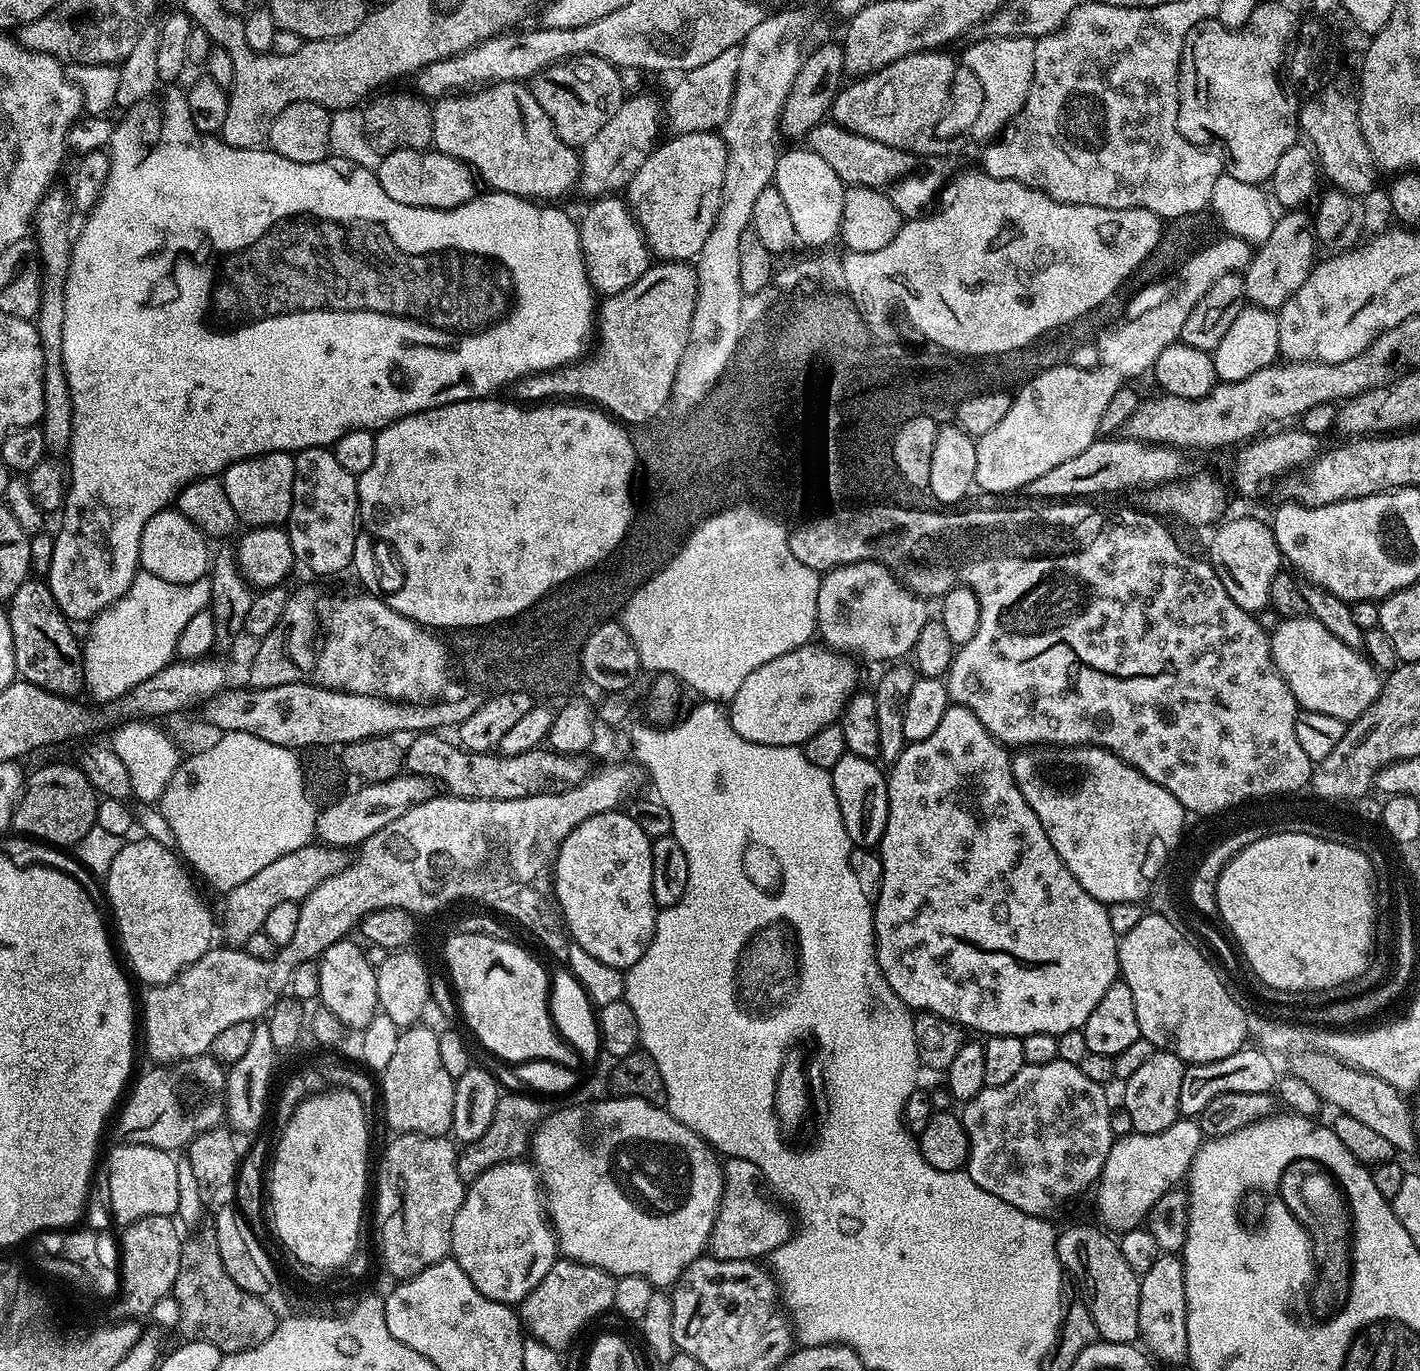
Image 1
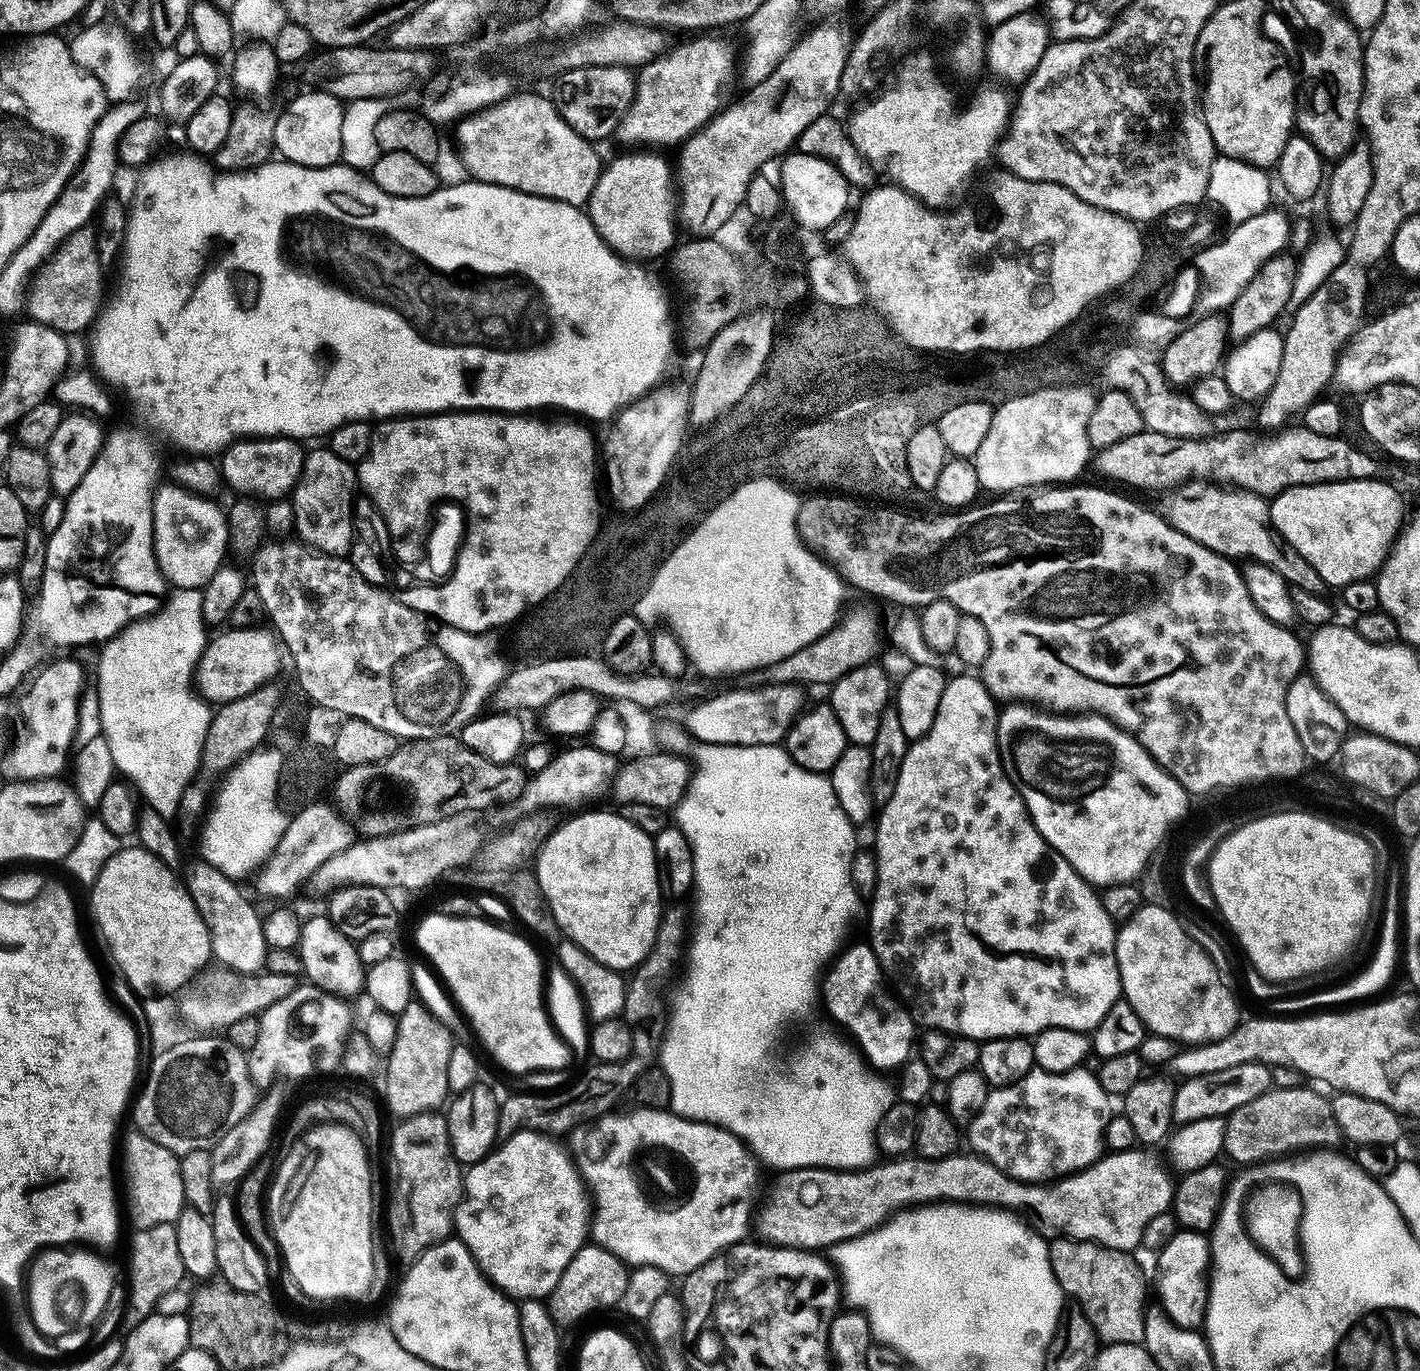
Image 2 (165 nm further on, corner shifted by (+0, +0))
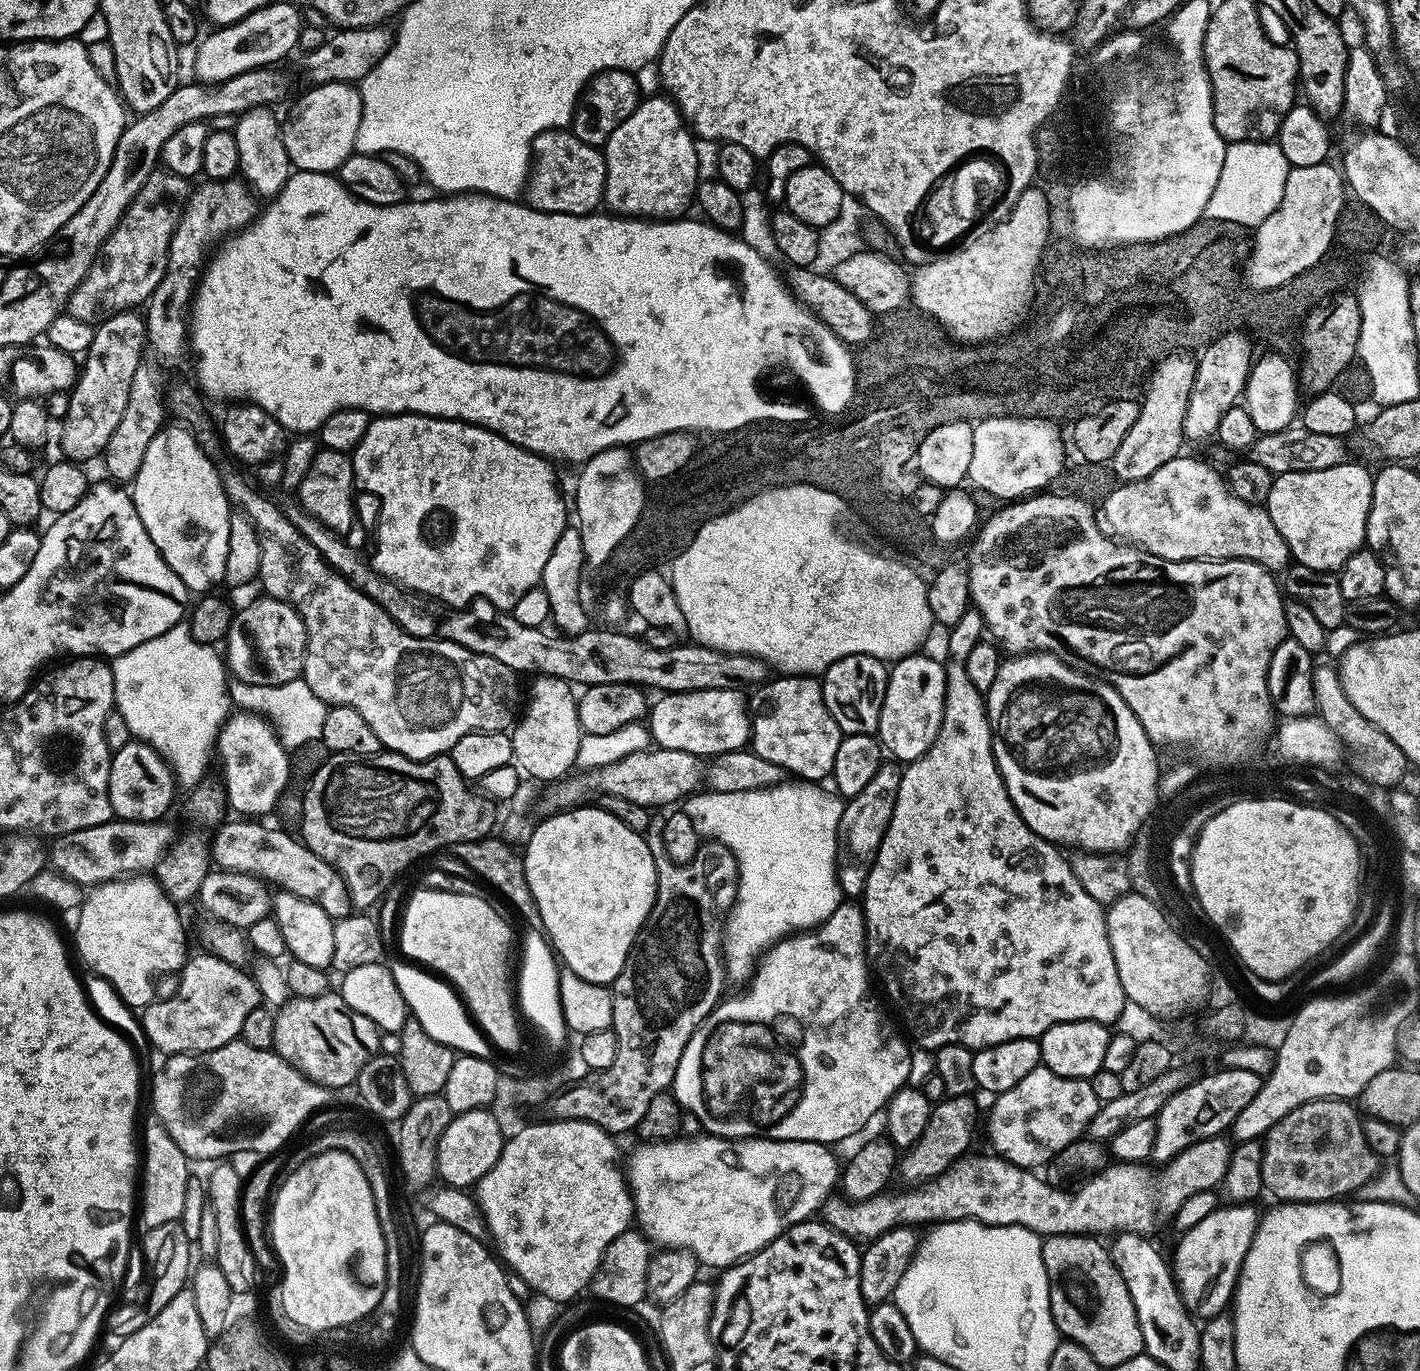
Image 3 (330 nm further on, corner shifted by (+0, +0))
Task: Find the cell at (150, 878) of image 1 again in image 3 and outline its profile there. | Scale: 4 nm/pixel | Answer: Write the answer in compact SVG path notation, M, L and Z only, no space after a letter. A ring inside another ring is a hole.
M133 874L118 880L111 880L105 884L95 885L95 887L85 895L84 902L78 909L78 915L76 917L80 917L76 920L76 952L80 955L81 962L84 963L94 975L101 976L101 978L120 995L121 1002L128 1008L143 1010L147 1008L149 1004L153 1003L158 996L158 993L156 993L155 980L158 979L159 976L166 975L167 972L173 972L173 974L179 973L190 955L188 944L184 941L184 924L180 921L180 912L176 908L179 907L160 889L160 884L155 878L148 874Z

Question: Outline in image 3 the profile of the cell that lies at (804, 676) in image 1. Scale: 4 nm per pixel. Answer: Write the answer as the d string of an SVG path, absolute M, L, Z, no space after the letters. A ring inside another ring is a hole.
M727 688L726 690L698 690L697 692L670 692L661 695L660 701L650 708L650 715L646 723L652 727L652 736L659 747L666 750L686 750L690 754L701 758L719 758L728 752L739 752L749 743L752 734L752 721L750 719L750 704L744 700L740 688Z

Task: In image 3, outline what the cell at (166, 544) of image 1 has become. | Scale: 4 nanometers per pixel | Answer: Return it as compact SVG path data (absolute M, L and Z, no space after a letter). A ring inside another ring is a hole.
M174 427L161 428L154 442L150 442L138 474L130 481L130 495L146 534L150 534L150 542L158 546L158 554L162 554L166 566L182 578L189 593L208 594L215 584L224 584L224 554L230 550L230 518L234 512L225 501L217 465L208 464L209 457L202 454L200 443L192 439L191 432Z

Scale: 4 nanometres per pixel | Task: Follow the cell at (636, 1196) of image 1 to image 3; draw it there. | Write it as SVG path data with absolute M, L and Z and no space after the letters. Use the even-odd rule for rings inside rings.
M699 1134L700 1136L692 1136L689 1140L680 1140L681 1138L673 1138L667 1140L657 1140L655 1142L644 1142L639 1146L640 1149L633 1154L628 1160L628 1168L626 1164L626 1183L632 1194L632 1207L634 1209L634 1220L638 1225L639 1231L648 1237L653 1245L659 1246L661 1249L679 1248L687 1250L696 1257L701 1265L709 1264L715 1270L723 1270L739 1264L741 1260L747 1260L749 1256L753 1256L755 1252L762 1251L767 1244L774 1242L783 1236L788 1228L792 1228L796 1224L801 1224L803 1220L809 1219L813 1214L821 1211L822 1205L829 1196L833 1195L832 1188L842 1176L842 1164L836 1161L836 1156L831 1147L818 1142L802 1142L801 1140L766 1140L763 1138L753 1138L750 1140L727 1140L725 1136L709 1136L707 1134Z

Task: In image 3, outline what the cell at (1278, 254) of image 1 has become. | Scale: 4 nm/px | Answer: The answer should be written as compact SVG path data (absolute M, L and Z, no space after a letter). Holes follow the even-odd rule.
M1238 331L1224 337L1205 357L1196 361L1196 381L1184 419L1184 435L1189 441L1212 440L1226 410L1237 407L1247 386L1248 373L1254 362L1254 344L1245 343L1245 333Z

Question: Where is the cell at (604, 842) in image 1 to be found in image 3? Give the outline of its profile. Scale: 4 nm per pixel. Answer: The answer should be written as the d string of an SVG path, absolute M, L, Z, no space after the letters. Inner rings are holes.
M599 806L570 808L563 812L545 815L543 818L545 820L540 825L531 829L530 838L522 848L526 882L530 886L530 894L534 894L538 914L544 923L542 932L563 967L569 968L578 978L585 979L586 982L611 986L618 978L618 974L622 974L622 966L626 966L626 958L632 953L632 948L636 944L636 935L644 929L646 918L656 901L656 863L648 841L641 833L630 830L626 822L618 822L614 814L610 814L605 808Z

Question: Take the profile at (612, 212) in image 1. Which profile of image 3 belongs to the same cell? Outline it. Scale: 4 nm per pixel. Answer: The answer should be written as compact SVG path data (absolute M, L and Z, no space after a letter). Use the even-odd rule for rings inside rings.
M660 96L641 99L634 114L602 146L606 166L603 203L625 218L683 217L687 213L684 211L693 207L696 185L702 176L695 143L693 133L671 99L663 100Z

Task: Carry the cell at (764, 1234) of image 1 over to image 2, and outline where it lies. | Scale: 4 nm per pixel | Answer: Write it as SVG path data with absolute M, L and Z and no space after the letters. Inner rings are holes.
M1143 1147L1128 1148L1125 1152L1101 1155L1088 1168L1071 1173L1051 1182L1029 1182L1008 1176L983 1156L953 1154L937 1160L926 1160L915 1154L903 1158L892 1158L887 1162L876 1162L859 1171L836 1171L828 1168L794 1168L783 1173L780 1189L768 1200L764 1209L759 1209L758 1224L765 1241L782 1248L806 1248L828 1250L844 1240L858 1239L879 1228L886 1220L901 1210L913 1206L929 1206L937 1202L971 1204L973 1206L995 1206L1013 1214L1019 1214L1027 1227L1045 1238L1067 1238L1070 1240L1095 1240L1097 1244L1135 1253L1144 1242L1146 1226L1157 1214L1169 1211L1174 1195L1174 1176L1164 1169L1164 1164L1155 1156L1155 1151Z

